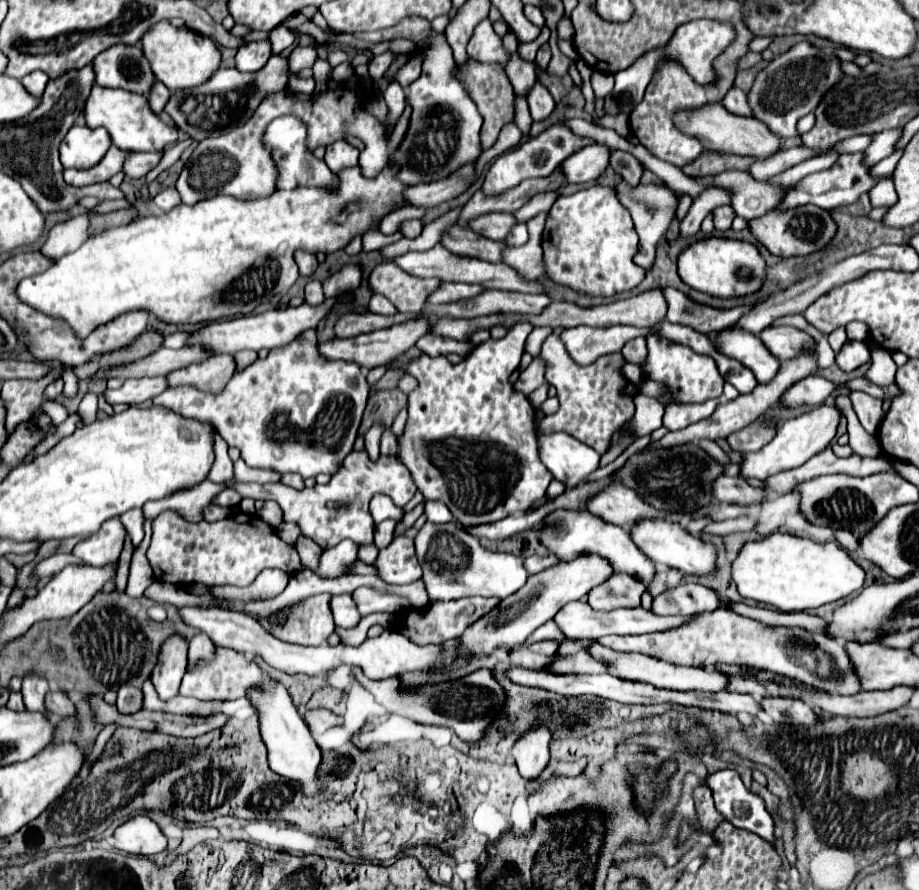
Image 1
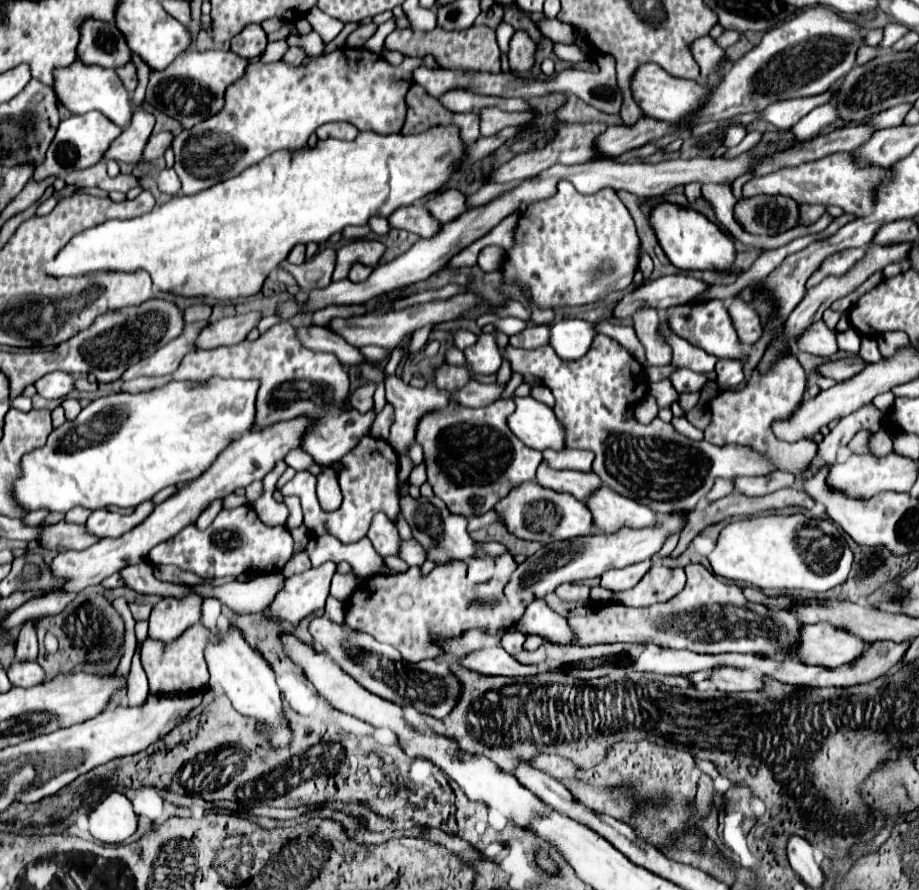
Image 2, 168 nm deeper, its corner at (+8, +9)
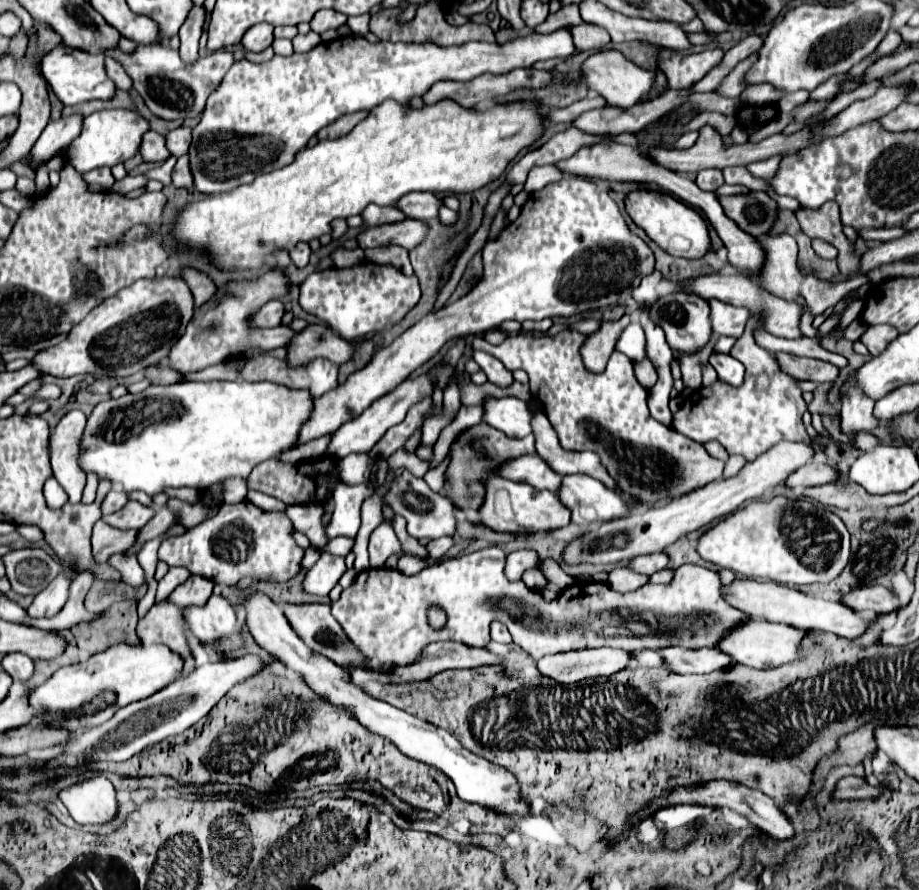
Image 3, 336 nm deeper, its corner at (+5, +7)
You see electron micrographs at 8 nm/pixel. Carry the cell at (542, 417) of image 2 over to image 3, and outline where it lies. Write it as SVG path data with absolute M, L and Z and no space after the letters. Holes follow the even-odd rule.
M502 397L502 399L486 399L484 401L484 421L508 437L520 439L532 433L532 413L528 403L516 397Z

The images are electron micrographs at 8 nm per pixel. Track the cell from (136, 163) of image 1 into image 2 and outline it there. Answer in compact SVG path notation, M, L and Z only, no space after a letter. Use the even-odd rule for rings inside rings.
M169 131L151 135L151 139L149 139L147 147L145 147L143 159L145 159L145 161L153 161L153 159L157 159L157 157L163 157L165 151L171 147L171 141L173 141L173 135L171 135Z

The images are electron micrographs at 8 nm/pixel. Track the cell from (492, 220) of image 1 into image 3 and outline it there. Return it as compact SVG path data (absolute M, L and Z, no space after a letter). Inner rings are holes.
M408 193L398 201L398 207L412 219L430 221L438 217L438 209L442 205L442 199L438 199L434 193Z

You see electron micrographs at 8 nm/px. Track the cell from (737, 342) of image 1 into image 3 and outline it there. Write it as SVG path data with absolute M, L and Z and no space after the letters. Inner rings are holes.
M680 291L680 293L670 293L666 297L660 297L656 301L656 305L650 309L650 315L664 329L666 341L674 351L682 351L682 353L702 351L712 337L710 305L698 295L690 295L690 293Z

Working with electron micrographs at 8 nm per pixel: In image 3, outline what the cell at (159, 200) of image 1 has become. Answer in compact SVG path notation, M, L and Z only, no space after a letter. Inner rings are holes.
M182 155L174 167L172 173L172 185L174 187L190 187L192 185L192 175L190 175L190 167L188 167L188 157Z

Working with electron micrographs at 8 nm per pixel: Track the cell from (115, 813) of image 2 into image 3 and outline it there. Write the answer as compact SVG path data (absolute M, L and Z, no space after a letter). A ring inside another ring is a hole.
M104 775L64 789L60 801L80 825L110 825L118 815L116 789Z

